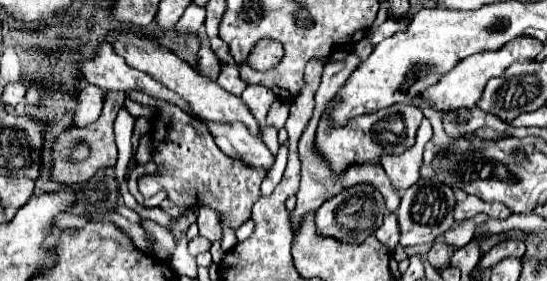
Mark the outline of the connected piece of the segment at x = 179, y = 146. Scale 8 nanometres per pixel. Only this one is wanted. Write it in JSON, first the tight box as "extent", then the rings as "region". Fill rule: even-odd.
{"extent":[128,92,266,228],"region":[[[128,92],[128,96],[142,104],[142,106],[150,106],[156,110],[156,122],[154,122],[154,132],[152,132],[152,160],[158,162],[158,164],[164,164],[164,170],[160,174],[154,174],[154,176],[142,176],[140,178],[140,192],[144,194],[144,198],[150,198],[154,196],[158,190],[166,190],[168,192],[168,198],[172,204],[176,206],[184,206],[184,208],[192,208],[194,204],[196,206],[206,206],[206,208],[212,208],[220,220],[228,218],[228,224],[230,228],[240,228],[248,218],[250,218],[250,210],[252,210],[252,204],[262,196],[260,194],[260,184],[262,184],[262,178],[266,176],[266,170],[258,170],[254,166],[246,166],[242,160],[236,160],[236,158],[230,158],[226,156],[214,142],[214,138],[210,136],[210,132],[206,130],[206,124],[196,120],[194,116],[182,112],[178,106],[170,106],[168,102],[162,102],[162,100],[154,100],[142,92]],[[160,122],[164,122],[164,136],[160,134]]]}

